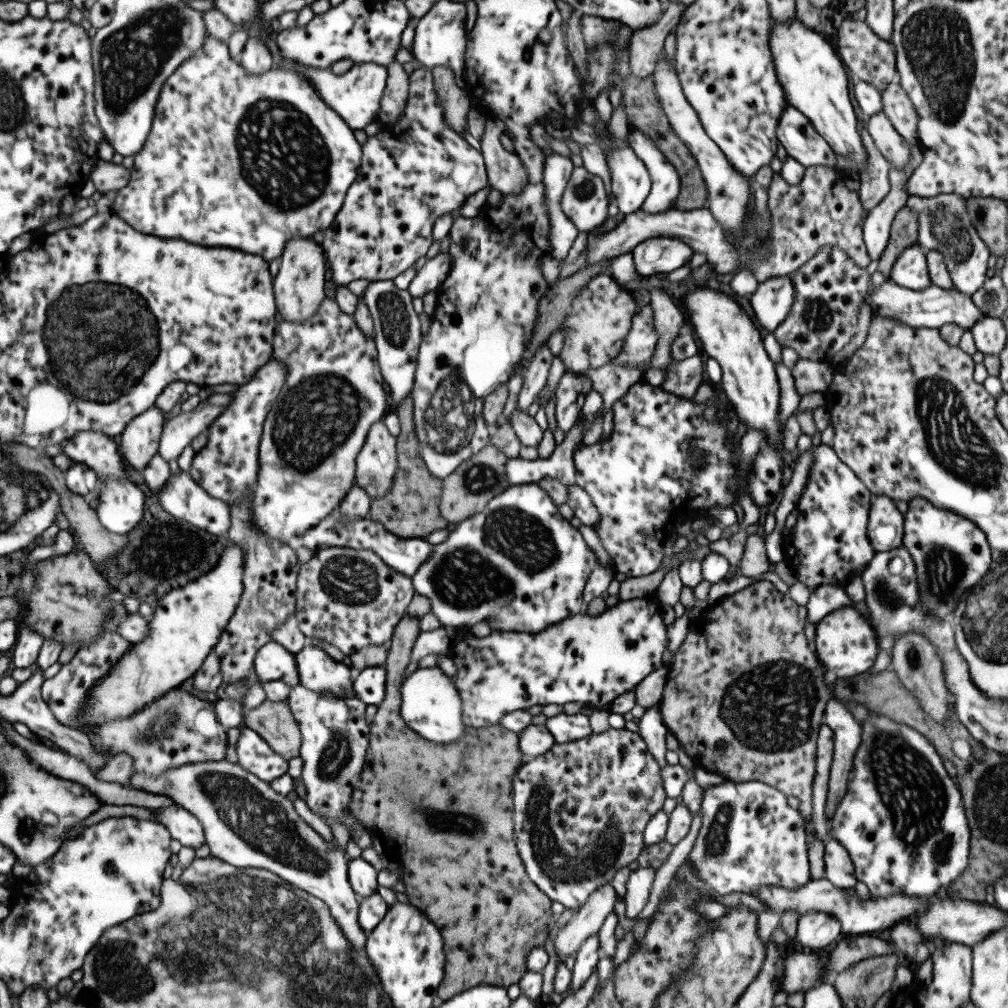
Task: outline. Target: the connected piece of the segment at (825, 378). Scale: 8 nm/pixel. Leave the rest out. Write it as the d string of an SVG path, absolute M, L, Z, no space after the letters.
M799 358L790 370L793 372L795 387L800 396L825 391L837 375L832 362L821 363L806 358Z

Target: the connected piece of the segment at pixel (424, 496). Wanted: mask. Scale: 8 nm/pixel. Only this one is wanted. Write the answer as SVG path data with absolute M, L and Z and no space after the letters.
M408 395L397 408L401 422L397 437L398 470L386 496L372 501L368 517L379 521L384 528L401 539L422 539L431 532L447 527L450 523L440 514L443 479L436 478L426 466L420 454L420 445L413 421L413 398Z

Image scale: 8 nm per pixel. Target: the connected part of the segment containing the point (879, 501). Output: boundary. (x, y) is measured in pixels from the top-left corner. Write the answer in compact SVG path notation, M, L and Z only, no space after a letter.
M873 495L867 537L875 552L886 552L903 546L905 516L888 496Z

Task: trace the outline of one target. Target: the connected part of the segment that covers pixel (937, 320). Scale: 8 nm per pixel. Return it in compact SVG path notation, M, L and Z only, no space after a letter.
M886 280L880 288L872 294L871 300L867 301L871 307L871 318L886 318L907 324L910 328L940 328L942 325L952 323L961 326L968 331L980 318L984 316L970 296L960 293L955 288L944 290L934 284L922 291L902 288L892 280Z

